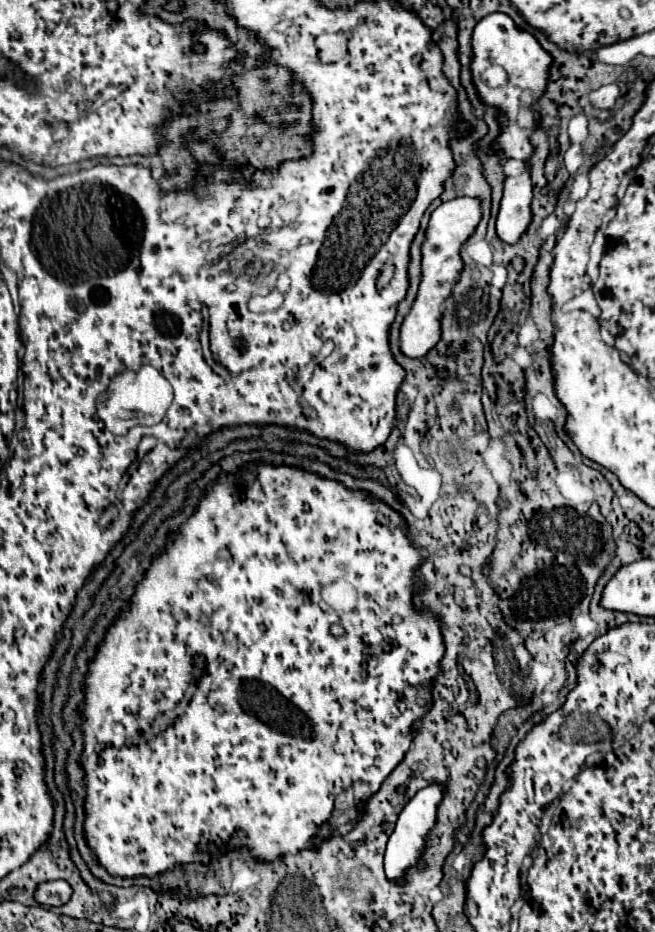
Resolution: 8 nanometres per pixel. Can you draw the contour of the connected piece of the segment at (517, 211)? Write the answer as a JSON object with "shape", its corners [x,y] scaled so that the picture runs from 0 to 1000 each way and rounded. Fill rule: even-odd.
{"shape":[[[805,185],[792,189],[774,189],[771,206],[759,230],[759,251],[768,260],[786,262],[811,238],[811,193]]]}

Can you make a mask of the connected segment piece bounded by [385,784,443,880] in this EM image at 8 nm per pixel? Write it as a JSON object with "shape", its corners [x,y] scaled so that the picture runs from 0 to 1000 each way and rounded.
{"shape":[[[658,841],[658,843],[646,845],[646,848],[640,848],[634,852],[634,856],[627,856],[621,861],[621,865],[612,869],[606,886],[603,886],[600,895],[594,897],[591,914],[588,914],[588,938],[594,940],[594,944],[615,944],[618,933],[624,929],[637,927],[640,914],[646,912],[646,906],[652,901],[652,893],[664,884],[664,871],[667,871],[667,863],[670,863],[673,856],[676,856],[676,843]]]}

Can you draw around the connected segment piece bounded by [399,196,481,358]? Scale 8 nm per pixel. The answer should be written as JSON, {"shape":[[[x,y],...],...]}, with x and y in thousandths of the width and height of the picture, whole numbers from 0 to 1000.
{"shape":[[[695,212],[685,217],[676,217],[670,223],[658,227],[658,236],[649,249],[649,258],[643,262],[643,303],[640,313],[624,330],[624,337],[618,339],[612,354],[609,354],[609,376],[624,384],[643,384],[649,382],[673,361],[670,352],[670,339],[673,339],[673,326],[689,315],[689,309],[695,307],[695,300],[701,300],[701,292],[707,288],[701,266],[704,262],[725,249],[728,240],[734,236],[734,221],[725,212]]]}

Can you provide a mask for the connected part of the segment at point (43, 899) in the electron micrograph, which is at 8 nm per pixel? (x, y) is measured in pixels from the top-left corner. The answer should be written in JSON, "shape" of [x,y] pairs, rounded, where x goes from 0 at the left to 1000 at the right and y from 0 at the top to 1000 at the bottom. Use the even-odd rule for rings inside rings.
{"shape":[[[81,944],[60,951],[56,966],[69,972],[96,972],[108,964],[108,951],[99,944]]]}

